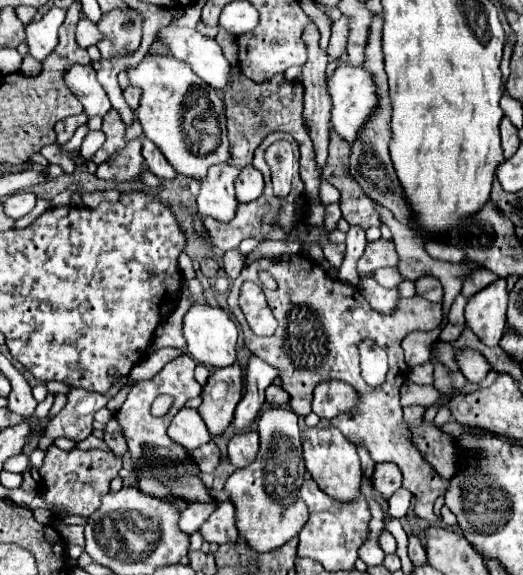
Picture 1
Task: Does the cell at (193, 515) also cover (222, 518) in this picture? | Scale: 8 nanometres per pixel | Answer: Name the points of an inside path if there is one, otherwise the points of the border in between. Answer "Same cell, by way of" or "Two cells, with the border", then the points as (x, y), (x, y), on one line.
Two cells, with the border (199, 530), (201, 528), (201, 525), (215, 512), (215, 509), (219, 506)

